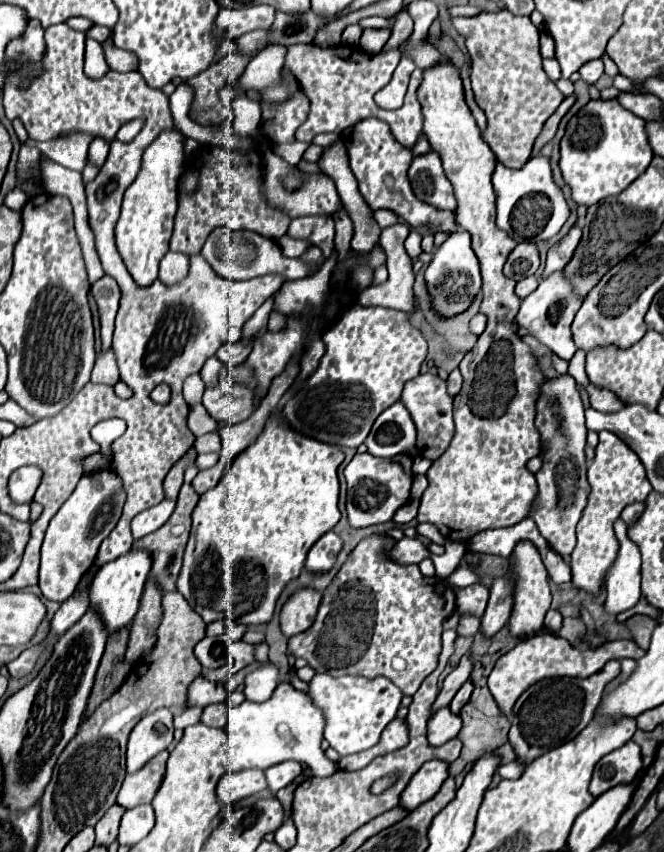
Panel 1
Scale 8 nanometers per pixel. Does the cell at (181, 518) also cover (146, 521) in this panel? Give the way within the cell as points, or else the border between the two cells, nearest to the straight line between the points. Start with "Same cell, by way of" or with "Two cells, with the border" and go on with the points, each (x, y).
Two cells, with the border (136, 541), (148, 536), (151, 532), (155, 532), (155, 530), (161, 528), (169, 520), (171, 514), (175, 511), (176, 499)

